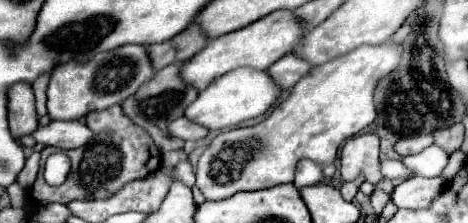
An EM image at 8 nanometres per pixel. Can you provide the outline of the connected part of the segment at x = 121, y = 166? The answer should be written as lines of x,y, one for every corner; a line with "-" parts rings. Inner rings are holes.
120,106
106,108
100,112
90,112
86,116
86,120
88,120
88,126
92,126
92,130
98,132
96,138
82,148
66,150
66,154
72,158
72,172
64,184
60,184
60,186
44,184
44,176
42,176
44,164
40,166
36,184
30,190
30,196
34,198
34,202
38,202
38,204
52,204
52,202
68,204
76,198
80,198
80,200
108,198
108,196
112,196
112,192
118,192
120,186
124,186
126,182
144,178
148,172
154,172
156,168
160,168
162,154
156,148
154,140
148,136
148,132
144,132
128,116
124,116

